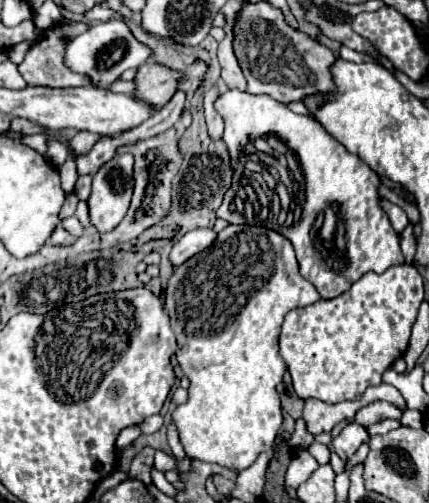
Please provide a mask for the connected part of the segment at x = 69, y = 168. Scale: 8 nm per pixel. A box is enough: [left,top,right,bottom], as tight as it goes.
[59,162,77,192]

